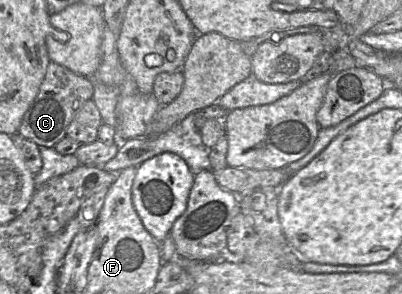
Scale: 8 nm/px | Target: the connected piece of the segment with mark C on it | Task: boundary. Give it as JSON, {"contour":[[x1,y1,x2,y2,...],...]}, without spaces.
{"contour":[[50,61,39,92,26,111,17,133,39,147,54,147,67,134,75,113,87,100,92,99,94,86,91,78]]}

